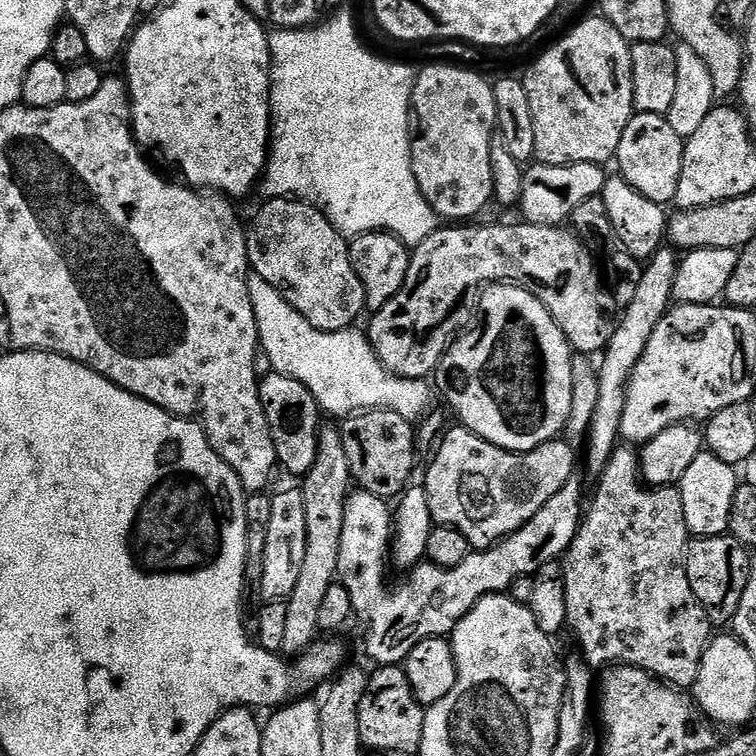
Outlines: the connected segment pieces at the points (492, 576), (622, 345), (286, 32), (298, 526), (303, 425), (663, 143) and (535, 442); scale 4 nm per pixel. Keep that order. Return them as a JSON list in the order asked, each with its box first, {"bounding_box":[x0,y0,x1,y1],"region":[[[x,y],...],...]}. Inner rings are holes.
[{"bounding_box":[336,478,582,666],"region":[[[573,478],[554,494],[514,534],[505,540],[500,540],[492,548],[474,550],[463,562],[453,568],[443,568],[437,564],[421,562],[407,573],[408,592],[391,592],[388,589],[388,564],[390,568],[390,549],[392,547],[392,534],[394,531],[394,512],[389,501],[382,496],[375,496],[363,490],[349,491],[346,510],[342,518],[342,543],[338,546],[338,570],[336,579],[342,586],[346,586],[346,594],[350,594],[350,602],[355,619],[361,620],[368,627],[364,636],[364,648],[376,666],[400,666],[408,659],[410,650],[418,646],[420,640],[429,640],[431,636],[441,638],[451,637],[452,631],[474,608],[483,596],[499,596],[507,593],[512,584],[523,576],[535,576],[538,569],[547,564],[559,561],[568,547],[574,542],[576,532],[580,529],[582,519],[582,500],[580,504],[579,479]]]},{"bounding_box":[582,247,681,478],"region":[[[671,247],[659,248],[653,256],[643,265],[638,286],[634,290],[634,298],[630,298],[623,305],[624,317],[615,321],[612,329],[612,337],[604,347],[598,360],[598,404],[594,406],[594,416],[588,426],[588,453],[582,456],[582,464],[588,467],[592,478],[599,477],[604,471],[606,462],[614,454],[614,450],[621,443],[620,427],[622,426],[622,410],[626,406],[626,390],[632,377],[634,366],[638,364],[638,358],[642,356],[642,350],[646,348],[646,342],[650,342],[650,334],[654,334],[654,326],[662,322],[662,318],[668,313],[673,303],[672,290],[676,275],[680,269],[681,257]]]},{"bounding_box":[268,11,438,246],"region":[[[342,11],[329,15],[327,19],[313,27],[281,28],[273,31],[268,37],[268,45],[272,55],[272,94],[273,97],[278,98],[278,120],[280,116],[280,188],[284,191],[281,193],[288,198],[324,196],[324,204],[322,203],[324,215],[346,238],[355,238],[367,232],[389,232],[391,236],[397,236],[402,243],[415,246],[436,232],[438,217],[426,202],[426,198],[422,198],[412,169],[412,137],[414,132],[410,127],[410,117],[412,116],[414,72],[413,69],[408,69],[404,64],[391,64],[390,61],[383,60],[382,57],[375,56],[372,52],[367,52],[360,45],[359,38],[356,37],[356,24],[352,21],[351,14]]]},{"bounding_box":[259,487,306,602],"region":[[[299,487],[288,488],[285,492],[275,493],[272,496],[272,505],[270,506],[270,526],[266,530],[266,558],[262,558],[262,586],[259,590],[261,597],[268,602],[284,602],[287,601],[290,594],[294,594],[294,586],[298,583],[298,574],[302,570],[302,558],[306,554],[306,502],[304,501],[303,491]]]},{"bounding_box":[259,372,322,478],"region":[[[269,372],[267,376],[259,381],[260,401],[266,414],[266,422],[270,426],[270,434],[274,438],[274,454],[277,465],[281,469],[285,468],[290,475],[302,478],[314,466],[314,458],[318,450],[318,438],[322,427],[322,413],[320,404],[294,378],[286,374]]]},{"bounding_box":[615,112,685,206],"region":[[[636,112],[631,122],[622,130],[622,142],[618,142],[615,167],[638,194],[650,198],[650,202],[668,206],[675,201],[678,178],[682,172],[682,154],[685,137],[674,134],[667,116]]]},{"bounding_box":[434,282,574,452],"region":[[[507,282],[489,284],[479,293],[478,320],[479,316],[480,325],[477,328],[475,326],[469,327],[467,330],[461,332],[446,350],[444,357],[440,359],[440,364],[434,373],[434,384],[436,380],[437,385],[435,384],[435,387],[438,389],[438,392],[438,387],[440,387],[440,392],[444,395],[445,402],[452,407],[453,414],[460,419],[457,421],[463,427],[469,428],[471,432],[478,434],[483,440],[499,448],[505,448],[511,452],[529,452],[546,442],[557,439],[565,431],[568,415],[572,409],[572,357],[574,355],[574,350],[568,345],[568,340],[562,334],[558,322],[554,322],[550,310],[546,310],[546,306],[542,306],[542,302],[538,302],[538,298],[534,298],[534,294],[530,294],[526,289],[520,288],[516,284],[509,284]]]}]

